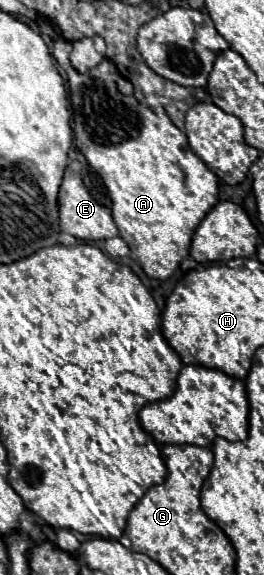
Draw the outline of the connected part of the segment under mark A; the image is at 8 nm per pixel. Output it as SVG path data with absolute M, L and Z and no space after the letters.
M61 37L53 41L53 57L69 75L75 145L85 155L89 165L101 175L113 201L113 219L119 227L119 235L127 241L127 245L131 245L131 257L151 279L169 279L177 271L181 261L189 257L189 245L201 219L217 205L217 175L207 169L205 163L191 151L187 135L179 131L167 115L159 117L147 105L141 105L135 97L119 93L115 85L119 73L109 59L101 61L97 67L93 67L93 71L77 73L69 63L69 53L69 41Z

